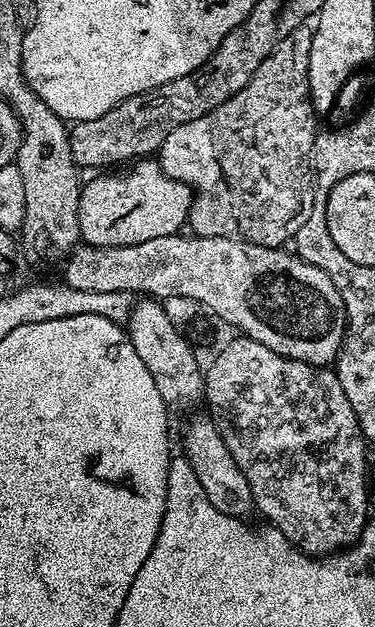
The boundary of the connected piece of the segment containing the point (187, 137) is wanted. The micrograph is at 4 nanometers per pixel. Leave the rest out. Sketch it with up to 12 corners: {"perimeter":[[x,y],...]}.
{"perimeter":[[313,31],[157,159],[189,228],[278,248],[313,210]]}

